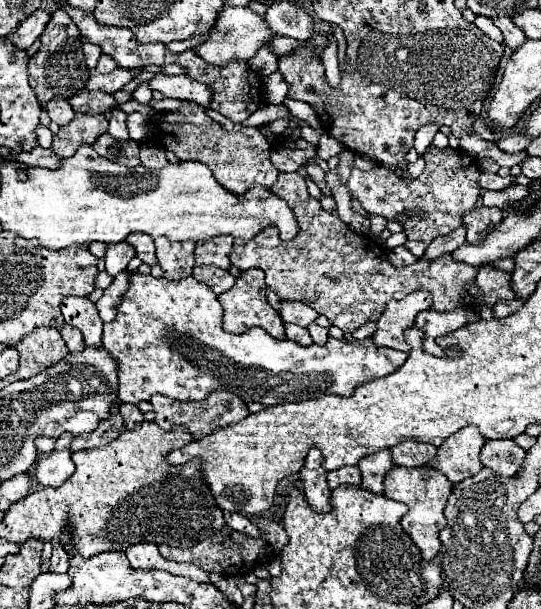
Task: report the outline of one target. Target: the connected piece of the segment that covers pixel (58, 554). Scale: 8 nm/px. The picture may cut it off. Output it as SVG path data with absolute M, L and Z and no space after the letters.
M52 540L52 558L50 558L50 572L67 573L69 558L59 540Z

